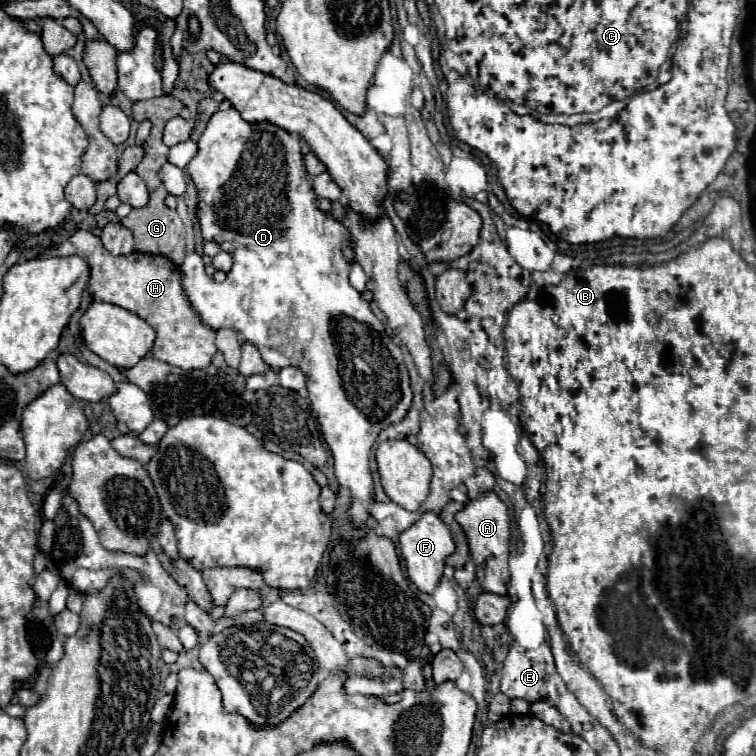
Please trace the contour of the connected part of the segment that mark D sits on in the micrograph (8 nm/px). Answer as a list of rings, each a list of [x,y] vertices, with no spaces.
[[[233,107],[223,111],[216,111],[215,114],[210,117],[200,141],[198,141],[198,155],[190,161],[188,165],[188,175],[192,179],[192,183],[196,185],[198,189],[198,221],[200,221],[200,229],[202,229],[202,237],[204,241],[216,241],[224,251],[228,251],[234,259],[234,265],[232,269],[228,271],[226,281],[217,283],[206,275],[204,271],[204,263],[202,263],[202,257],[198,253],[188,253],[184,263],[180,265],[180,271],[184,273],[182,275],[182,289],[192,305],[192,309],[198,313],[198,317],[204,321],[204,325],[208,325],[210,329],[222,329],[222,327],[230,327],[236,331],[238,335],[238,341],[240,343],[246,343],[250,341],[252,345],[258,347],[258,351],[262,353],[262,359],[270,365],[270,367],[298,367],[302,369],[302,373],[307,379],[307,390],[310,401],[312,401],[312,409],[316,411],[316,417],[318,417],[318,423],[320,423],[320,429],[322,429],[322,435],[324,435],[324,441],[326,445],[330,447],[332,455],[334,455],[334,469],[336,469],[336,477],[338,477],[338,483],[346,489],[350,489],[354,501],[352,501],[352,507],[350,507],[350,519],[354,525],[366,521],[368,513],[370,513],[370,505],[372,505],[372,473],[370,473],[370,451],[372,451],[372,445],[378,437],[378,433],[382,429],[386,429],[390,423],[396,423],[400,421],[410,403],[412,403],[412,389],[410,389],[410,381],[408,381],[408,371],[406,371],[406,365],[402,363],[402,355],[398,355],[398,359],[394,361],[392,357],[392,339],[384,333],[384,325],[376,319],[376,315],[370,311],[370,303],[348,283],[348,273],[350,273],[350,261],[344,257],[342,249],[344,247],[350,247],[350,241],[354,241],[350,237],[350,231],[340,223],[340,221],[334,221],[334,217],[330,213],[324,213],[318,209],[318,201],[316,201],[316,195],[314,195],[314,189],[312,189],[312,179],[310,175],[306,173],[306,167],[304,167],[304,159],[302,159],[302,153],[300,153],[300,141],[298,137],[292,137],[288,131],[276,127],[276,125],[270,125],[270,123],[246,123]]]

